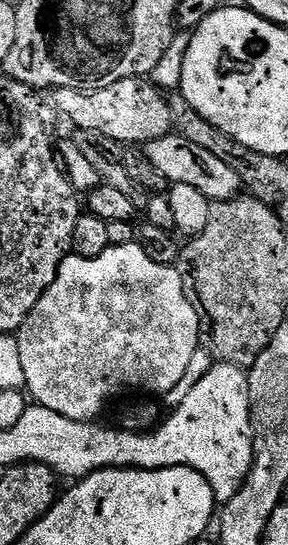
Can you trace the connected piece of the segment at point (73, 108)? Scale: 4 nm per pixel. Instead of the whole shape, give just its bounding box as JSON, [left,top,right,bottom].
[50,77,174,145]

